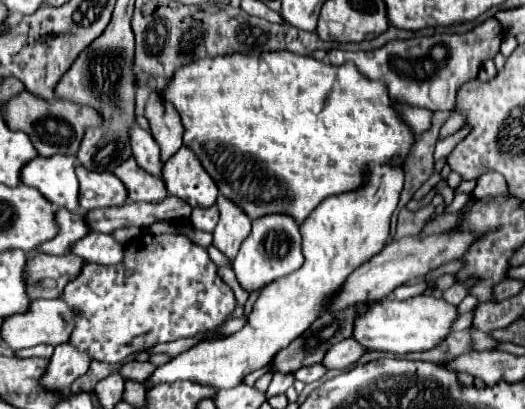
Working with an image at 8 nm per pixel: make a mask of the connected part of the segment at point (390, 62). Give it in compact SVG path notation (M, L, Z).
M488 18L466 34L432 34L428 38L392 40L386 46L372 52L330 50L328 58L336 66L344 62L354 62L364 76L386 82L390 98L394 102L428 108L432 112L434 110L452 112L456 106L456 92L460 90L462 84L478 76L478 70L486 60L498 54L500 40L502 40L500 22L496 18Z

